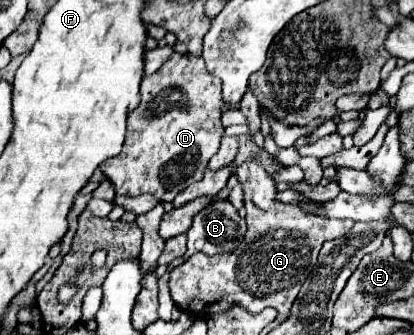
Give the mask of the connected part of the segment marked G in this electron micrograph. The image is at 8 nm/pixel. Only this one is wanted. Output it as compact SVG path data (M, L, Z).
M256 158L236 166L234 174L244 188L248 232L238 250L232 254L206 256L198 252L182 264L174 266L170 270L172 300L184 312L190 312L196 318L224 312L232 306L232 302L242 304L252 314L272 306L280 312L280 316L288 316L302 282L316 264L322 242L346 236L354 222L308 214L296 204L278 202L274 180L266 174L264 168L258 166Z

